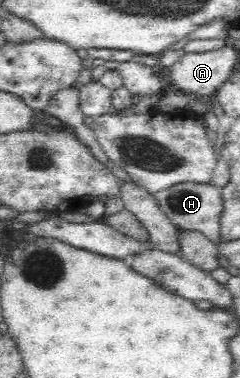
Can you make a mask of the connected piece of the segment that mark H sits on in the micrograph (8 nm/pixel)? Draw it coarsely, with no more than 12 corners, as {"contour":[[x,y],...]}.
{"contour":[[183,183],[154,195],[180,230],[218,249],[222,188]]}

